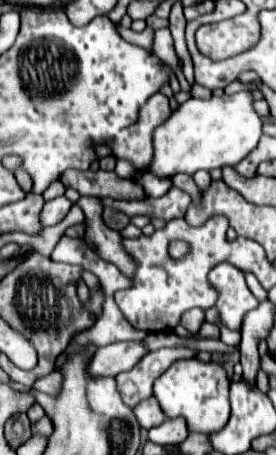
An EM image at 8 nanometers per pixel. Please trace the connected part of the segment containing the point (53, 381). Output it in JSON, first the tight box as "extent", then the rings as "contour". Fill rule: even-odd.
{"extent":[33,372,61,394],"contour":[[[51,372],[49,376],[39,378],[39,380],[33,384],[33,390],[45,392],[45,394],[53,394],[53,392],[57,392],[59,384],[61,384],[61,374],[59,374],[59,372]]]}

